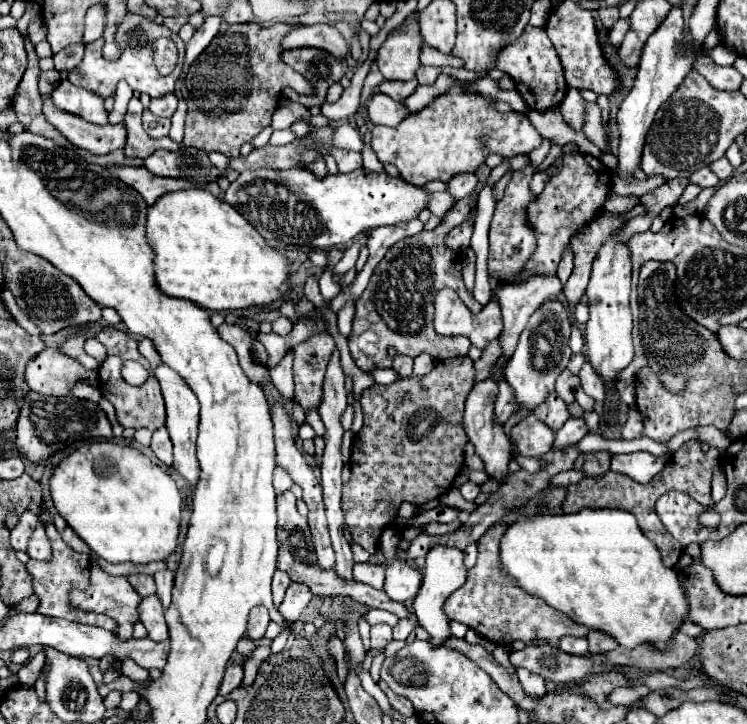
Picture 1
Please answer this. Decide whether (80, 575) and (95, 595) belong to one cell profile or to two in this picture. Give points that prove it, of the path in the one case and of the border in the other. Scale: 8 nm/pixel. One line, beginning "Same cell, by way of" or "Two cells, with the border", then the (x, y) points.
Two cells, with the border (92, 557), (90, 566), (91, 578), (88, 589), (73, 591), (70, 594), (70, 600), (73, 609), (99, 612), (113, 618), (118, 625), (116, 633)

